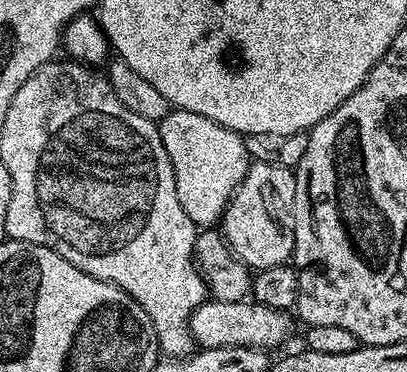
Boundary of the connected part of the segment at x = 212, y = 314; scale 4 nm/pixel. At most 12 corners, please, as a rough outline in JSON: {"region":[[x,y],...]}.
{"region":[[208,299],[191,316],[200,349],[272,350],[291,328],[284,309]]}

